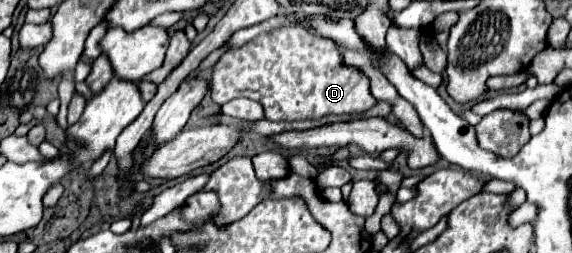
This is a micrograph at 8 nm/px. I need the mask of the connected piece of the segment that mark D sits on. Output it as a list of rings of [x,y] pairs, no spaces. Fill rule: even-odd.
[[[282,26],[282,30],[274,30],[274,34],[262,34],[262,38],[254,38],[254,42],[248,42],[238,50],[228,50],[214,66],[210,94],[220,106],[240,96],[256,100],[264,106],[266,120],[274,122],[322,118],[328,114],[354,114],[376,104],[374,96],[370,94],[370,82],[356,68],[344,66],[336,44],[326,38],[314,38],[300,26]]]

